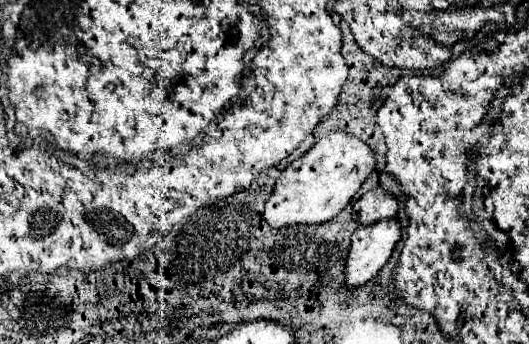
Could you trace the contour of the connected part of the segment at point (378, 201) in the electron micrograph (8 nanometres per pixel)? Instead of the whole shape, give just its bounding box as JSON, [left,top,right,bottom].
[353,189,399,225]

